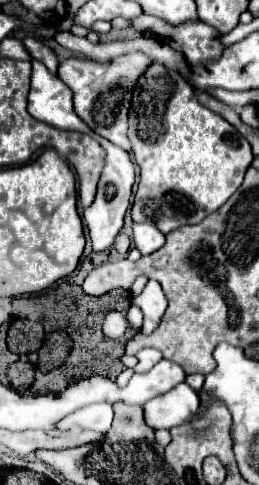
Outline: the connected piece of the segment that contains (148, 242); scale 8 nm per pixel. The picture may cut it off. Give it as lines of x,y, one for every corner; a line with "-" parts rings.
134,224
132,242
146,256
164,246
164,234
160,234
154,224

